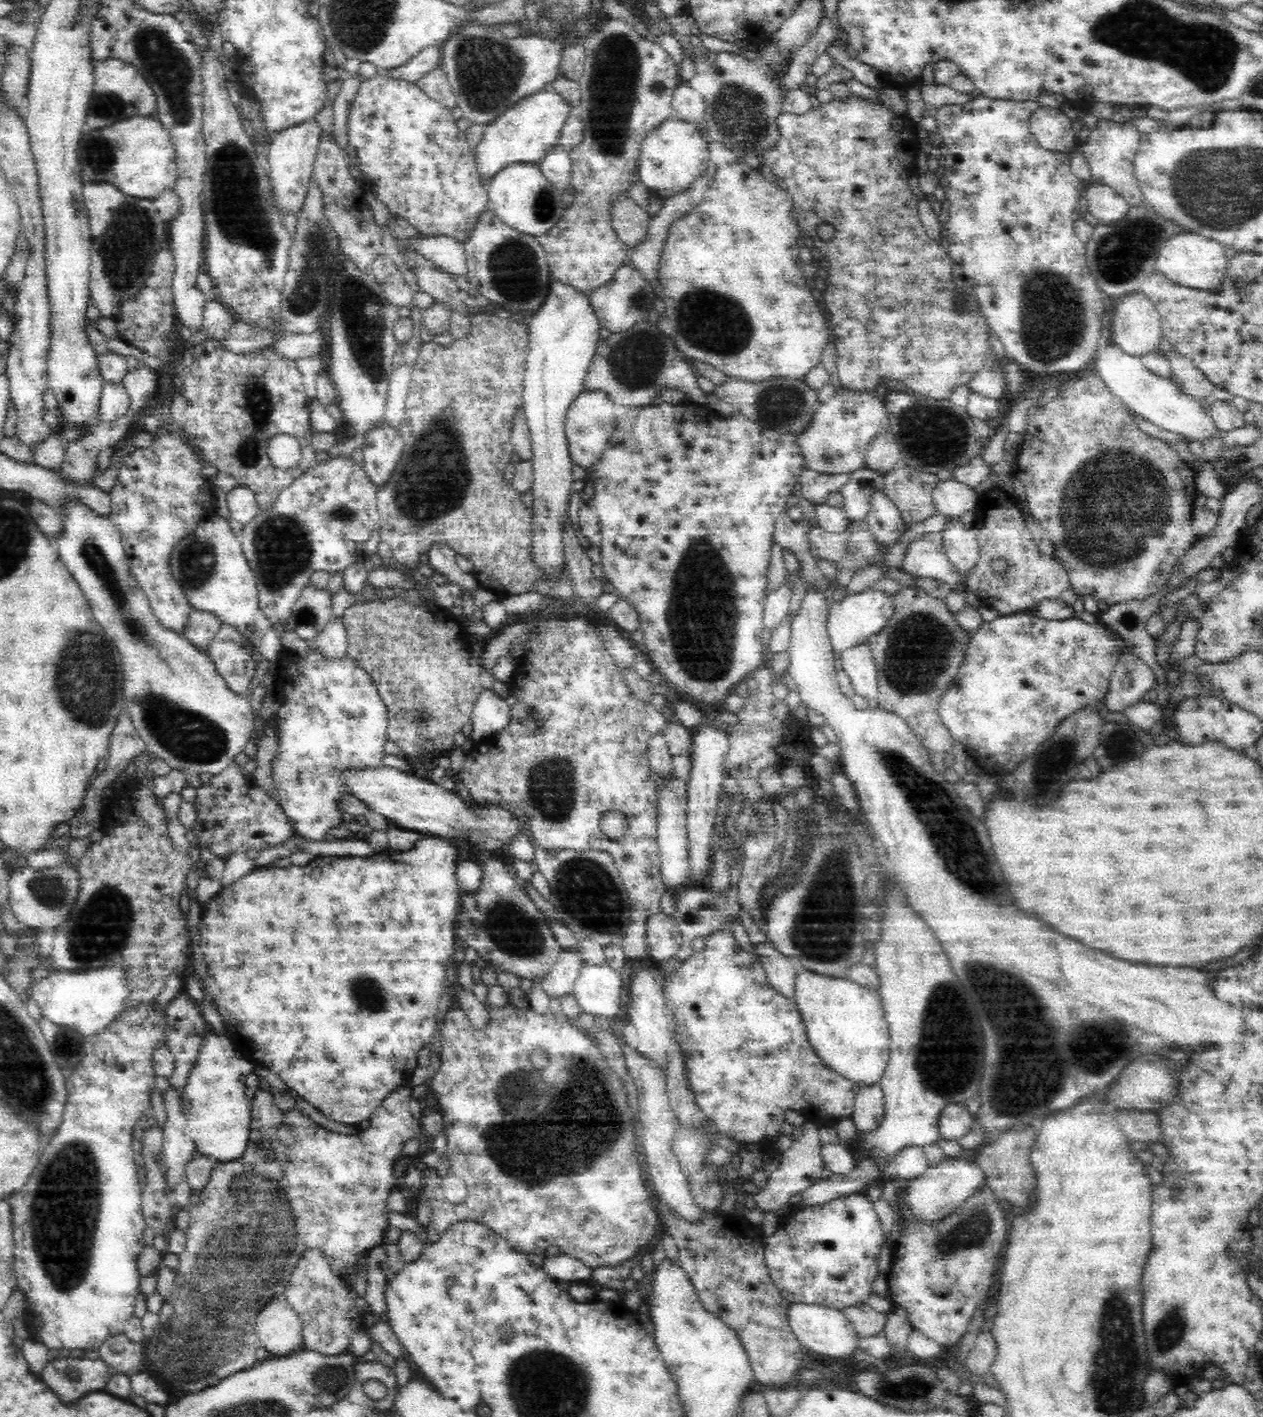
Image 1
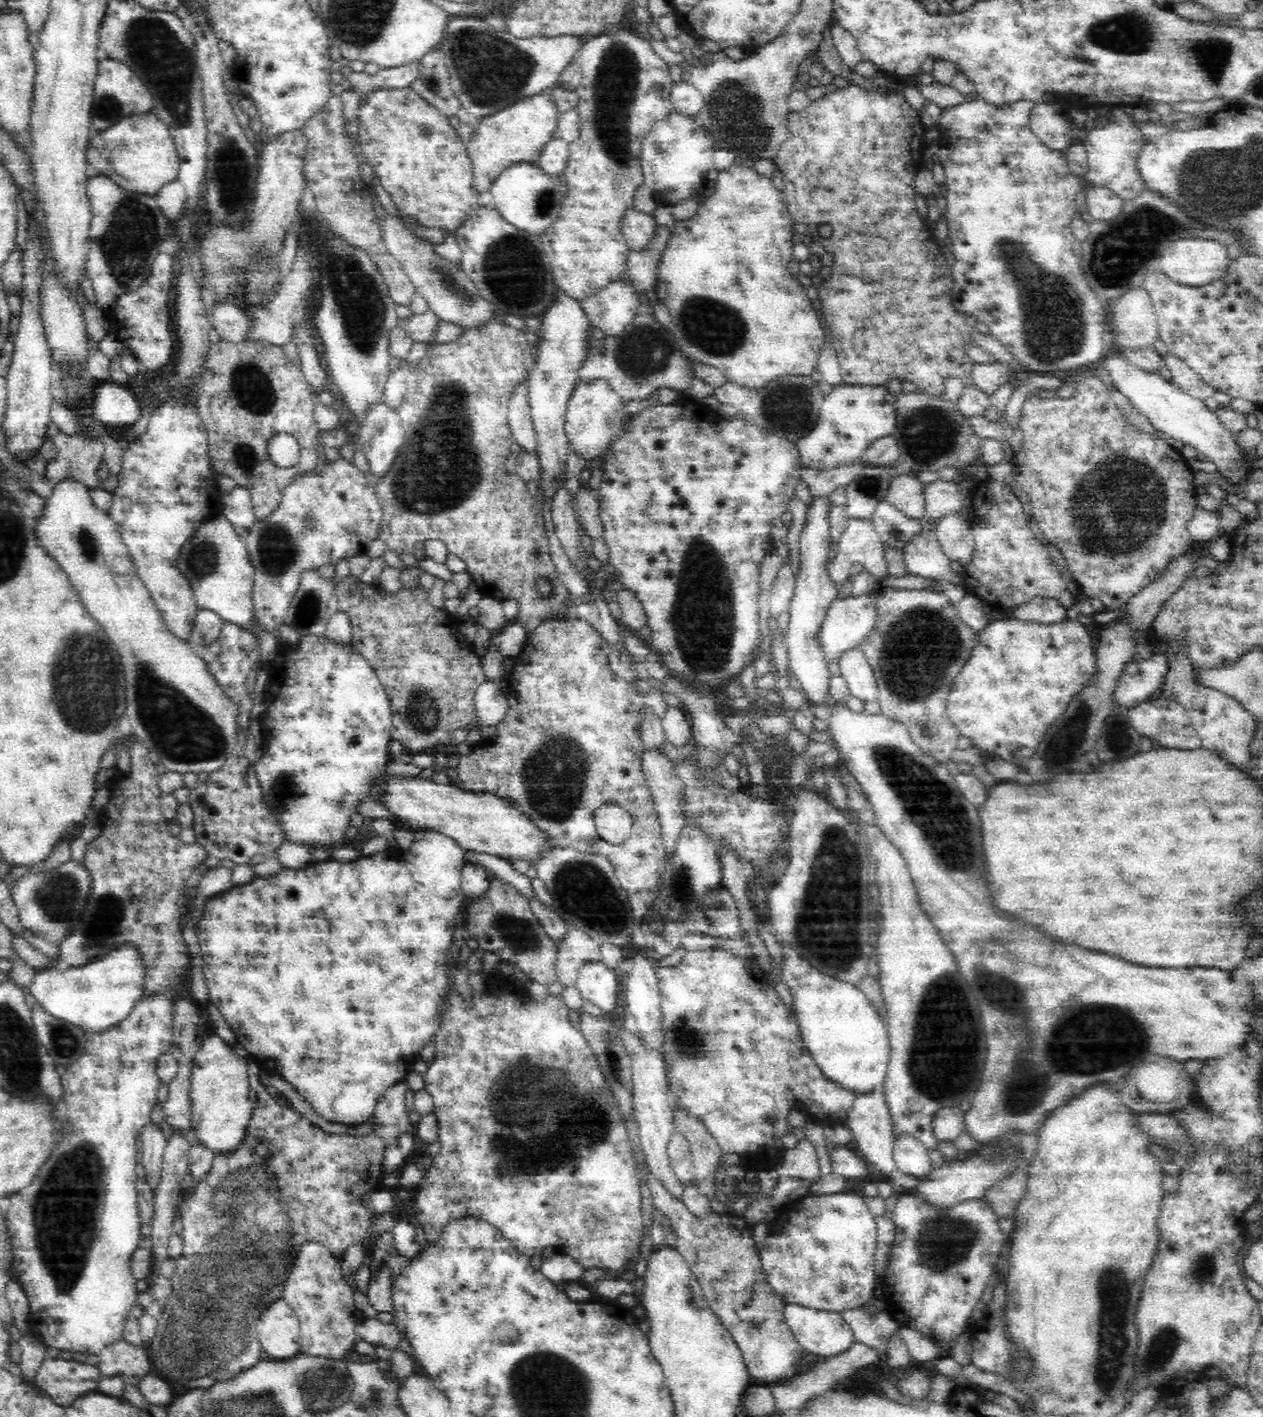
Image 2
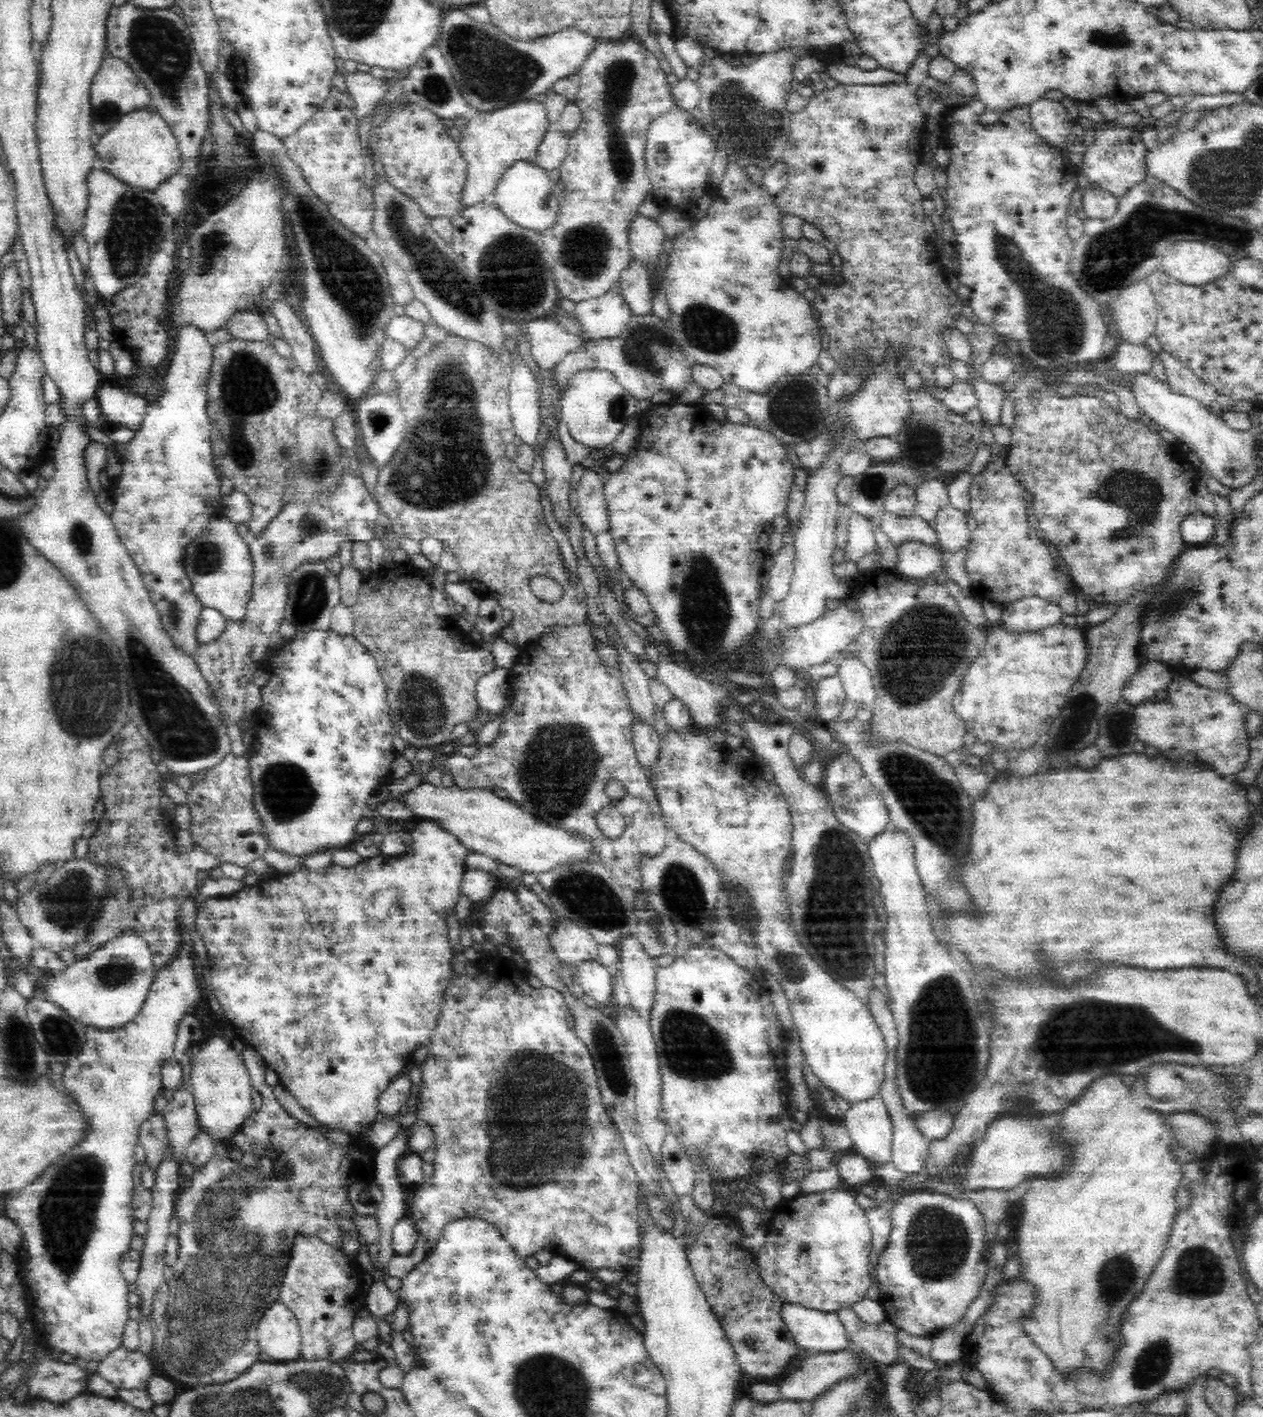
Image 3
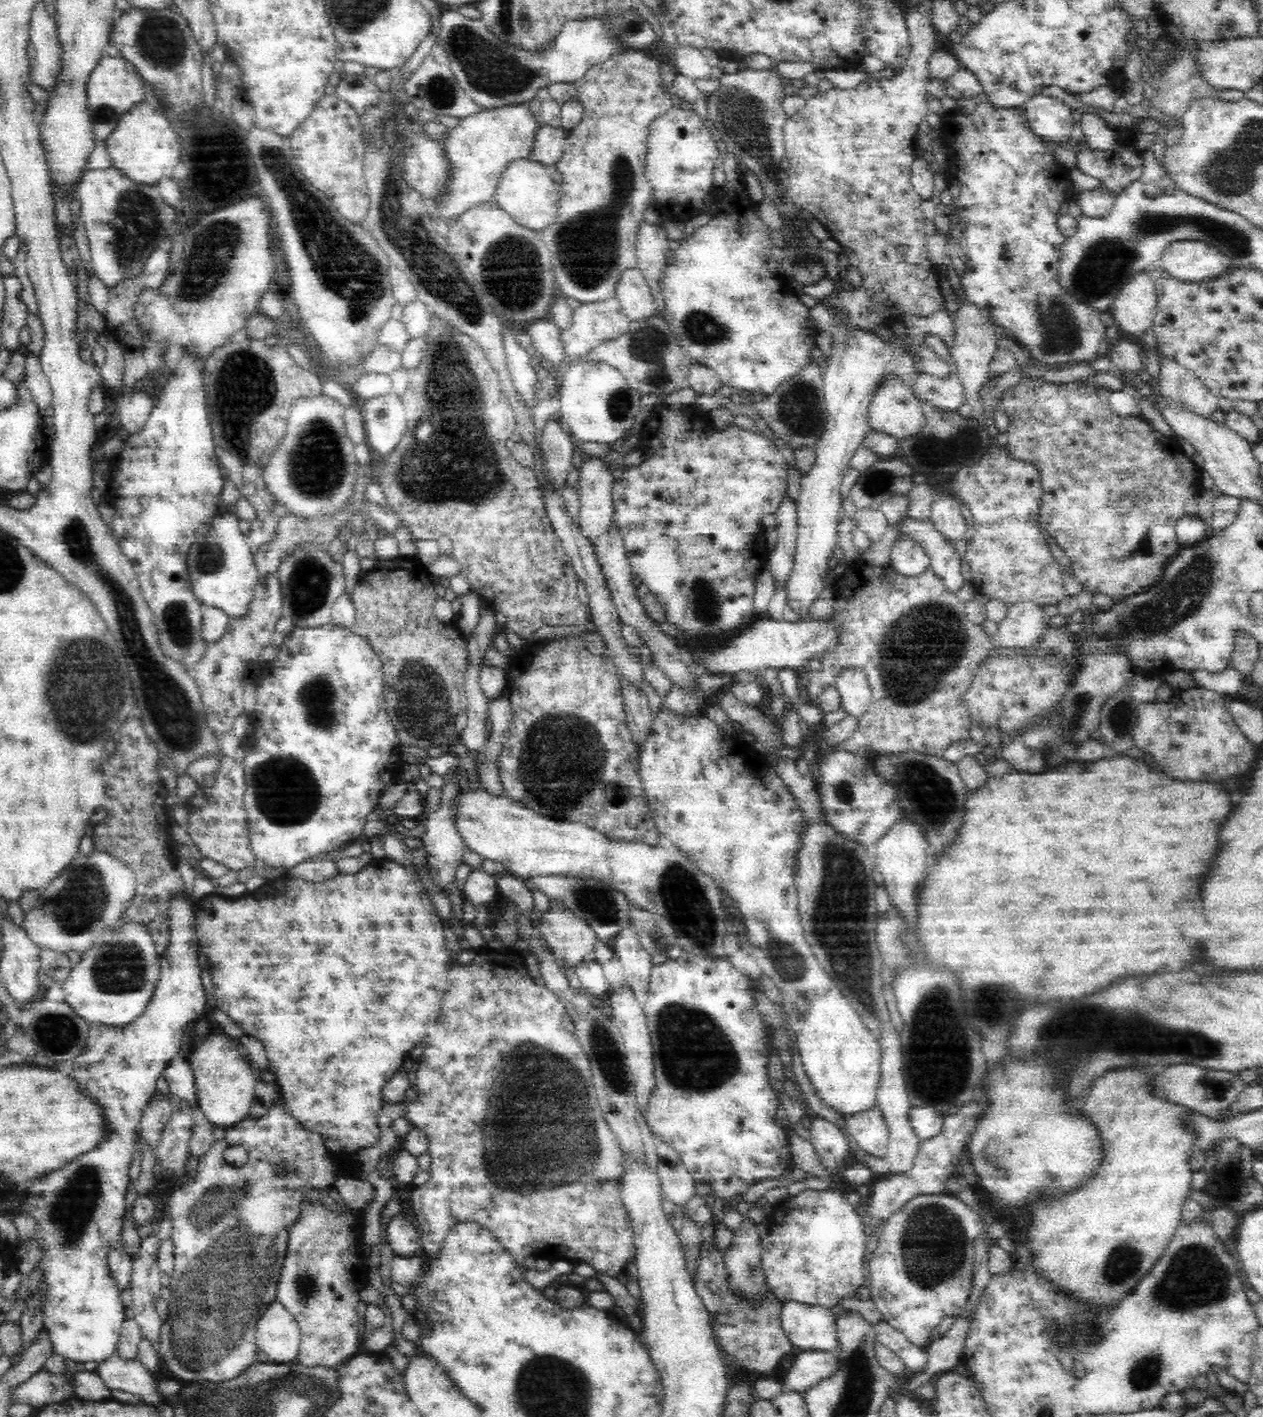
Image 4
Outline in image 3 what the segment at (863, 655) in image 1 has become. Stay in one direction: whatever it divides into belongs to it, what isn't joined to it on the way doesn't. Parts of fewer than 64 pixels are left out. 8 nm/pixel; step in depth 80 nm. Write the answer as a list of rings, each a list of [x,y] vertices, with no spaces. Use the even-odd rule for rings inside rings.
[[[844,651],[838,654],[835,661],[838,667],[837,675],[844,683],[847,698],[855,700],[861,707],[871,707],[877,692],[873,683],[871,670],[854,651]]]

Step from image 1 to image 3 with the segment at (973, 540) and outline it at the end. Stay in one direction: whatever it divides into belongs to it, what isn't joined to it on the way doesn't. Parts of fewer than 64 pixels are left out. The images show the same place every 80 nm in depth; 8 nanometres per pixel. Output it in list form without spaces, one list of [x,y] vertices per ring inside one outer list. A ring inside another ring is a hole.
[[[944,508],[931,524],[936,531],[936,540],[941,550],[948,556],[968,549],[971,543],[971,532],[968,530],[965,513],[956,508]]]

